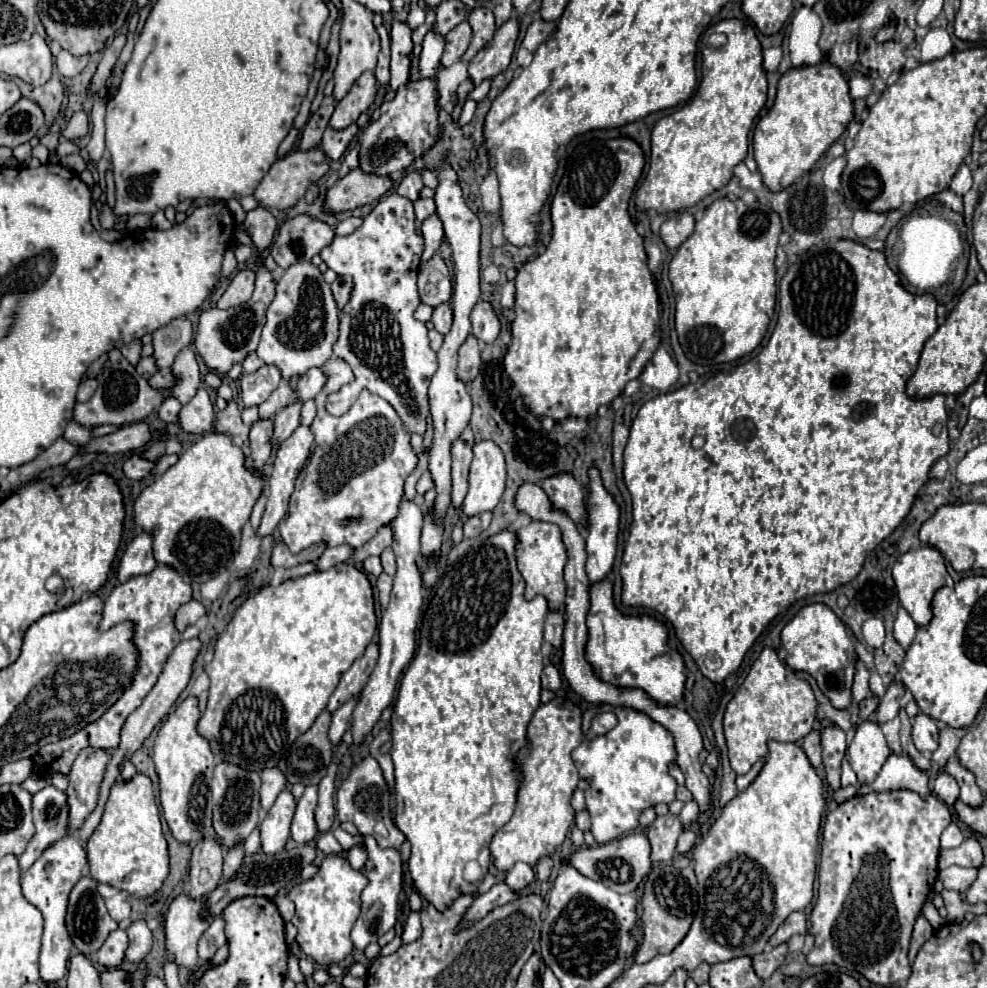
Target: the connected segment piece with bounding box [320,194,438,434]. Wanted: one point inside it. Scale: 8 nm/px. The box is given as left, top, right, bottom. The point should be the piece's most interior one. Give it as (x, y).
(388, 349)

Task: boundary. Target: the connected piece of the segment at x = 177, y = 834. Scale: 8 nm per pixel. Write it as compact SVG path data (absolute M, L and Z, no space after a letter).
M190 696L176 708L172 716L166 718L154 742L154 766L160 782L160 804L164 818L172 836L190 846L196 846L204 838L214 838L210 782L216 764L210 744L196 732L198 718L198 700Z

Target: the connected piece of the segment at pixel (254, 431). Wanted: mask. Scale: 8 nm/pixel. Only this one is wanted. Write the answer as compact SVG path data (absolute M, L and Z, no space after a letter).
M258 420L250 428L250 454L246 456L246 468L260 472L272 454L272 420Z

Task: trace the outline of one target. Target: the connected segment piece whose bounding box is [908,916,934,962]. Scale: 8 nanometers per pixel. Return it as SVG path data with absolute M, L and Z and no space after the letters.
M918 916L916 924L914 924L914 934L912 934L912 942L910 942L910 952L908 952L908 958L910 962L916 958L916 952L920 950L920 946L934 934L934 928L930 926L930 922L922 916Z

